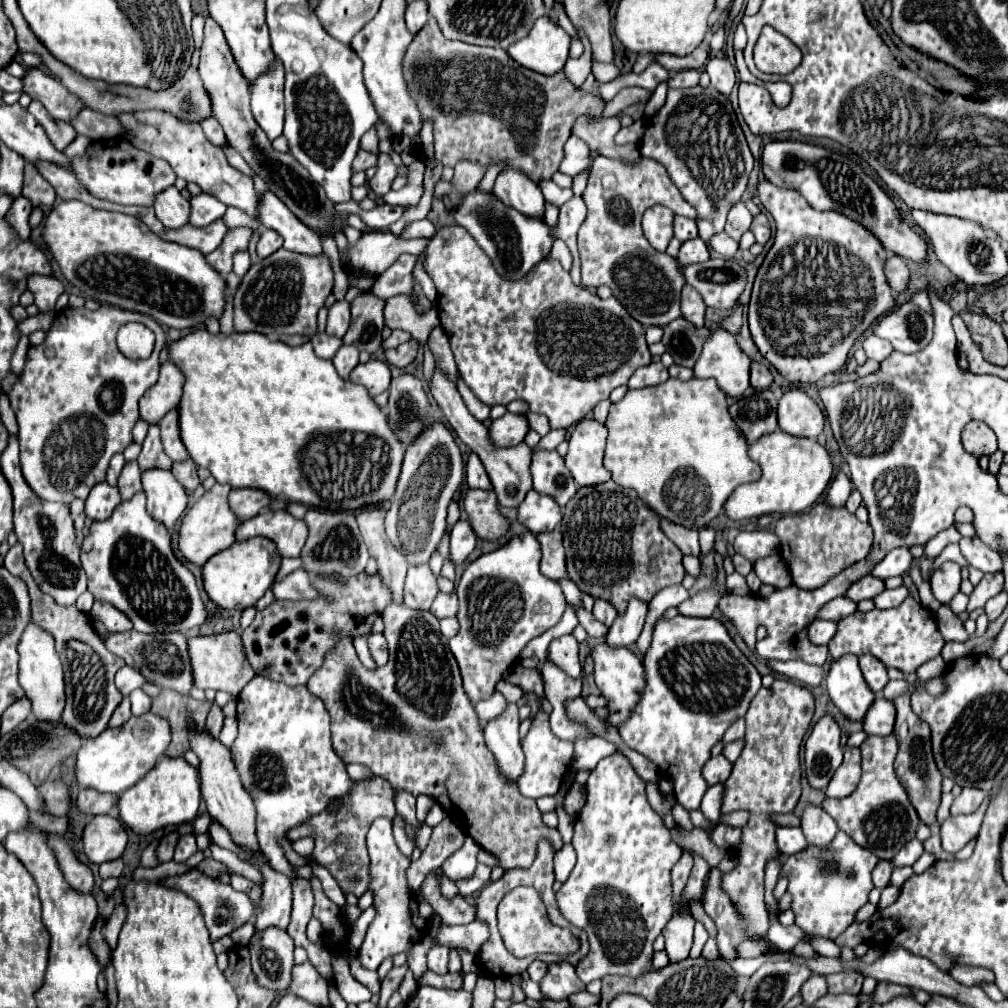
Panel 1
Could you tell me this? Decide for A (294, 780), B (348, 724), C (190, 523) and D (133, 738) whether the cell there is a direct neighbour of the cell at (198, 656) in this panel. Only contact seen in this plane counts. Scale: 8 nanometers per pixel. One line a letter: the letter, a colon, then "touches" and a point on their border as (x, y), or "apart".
A: touches (245, 685)
B: apart
C: apart
D: apart

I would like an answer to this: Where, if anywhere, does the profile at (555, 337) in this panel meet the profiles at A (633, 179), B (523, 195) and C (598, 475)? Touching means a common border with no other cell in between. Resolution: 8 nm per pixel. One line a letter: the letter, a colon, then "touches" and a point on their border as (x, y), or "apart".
A: touches (627, 312)
B: apart
C: touches (579, 421)

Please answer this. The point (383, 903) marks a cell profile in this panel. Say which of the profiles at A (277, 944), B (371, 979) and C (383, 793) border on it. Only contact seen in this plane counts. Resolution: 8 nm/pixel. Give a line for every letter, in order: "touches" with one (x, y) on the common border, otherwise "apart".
A: apart
B: touches (362, 965)
C: touches (367, 846)

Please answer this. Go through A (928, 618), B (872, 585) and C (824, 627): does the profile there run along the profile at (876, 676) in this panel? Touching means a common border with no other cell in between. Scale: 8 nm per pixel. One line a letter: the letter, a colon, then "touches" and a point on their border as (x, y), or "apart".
A: touches (876, 658)
B: apart
C: apart

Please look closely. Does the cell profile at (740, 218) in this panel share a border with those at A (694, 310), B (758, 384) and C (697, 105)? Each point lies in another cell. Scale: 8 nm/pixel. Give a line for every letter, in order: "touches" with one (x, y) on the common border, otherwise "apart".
A: apart
B: apart
C: touches (728, 211)

